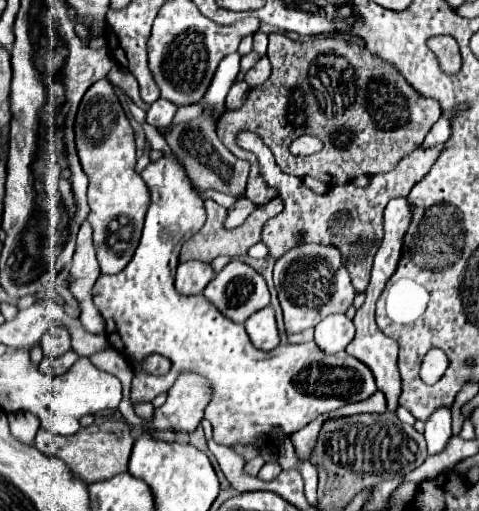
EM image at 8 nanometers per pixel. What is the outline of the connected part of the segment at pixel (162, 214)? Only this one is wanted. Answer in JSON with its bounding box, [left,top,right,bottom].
[93,157,375,445]

